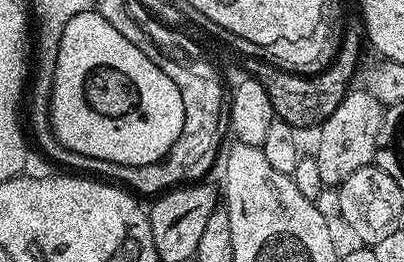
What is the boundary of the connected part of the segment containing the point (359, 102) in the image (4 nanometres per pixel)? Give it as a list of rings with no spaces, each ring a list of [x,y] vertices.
[[[353,88],[338,103],[334,115],[319,126],[320,138],[316,141],[314,156],[317,161],[321,183],[324,187],[339,187],[354,171],[373,164],[376,160],[378,131],[382,127],[385,105],[367,88]]]

